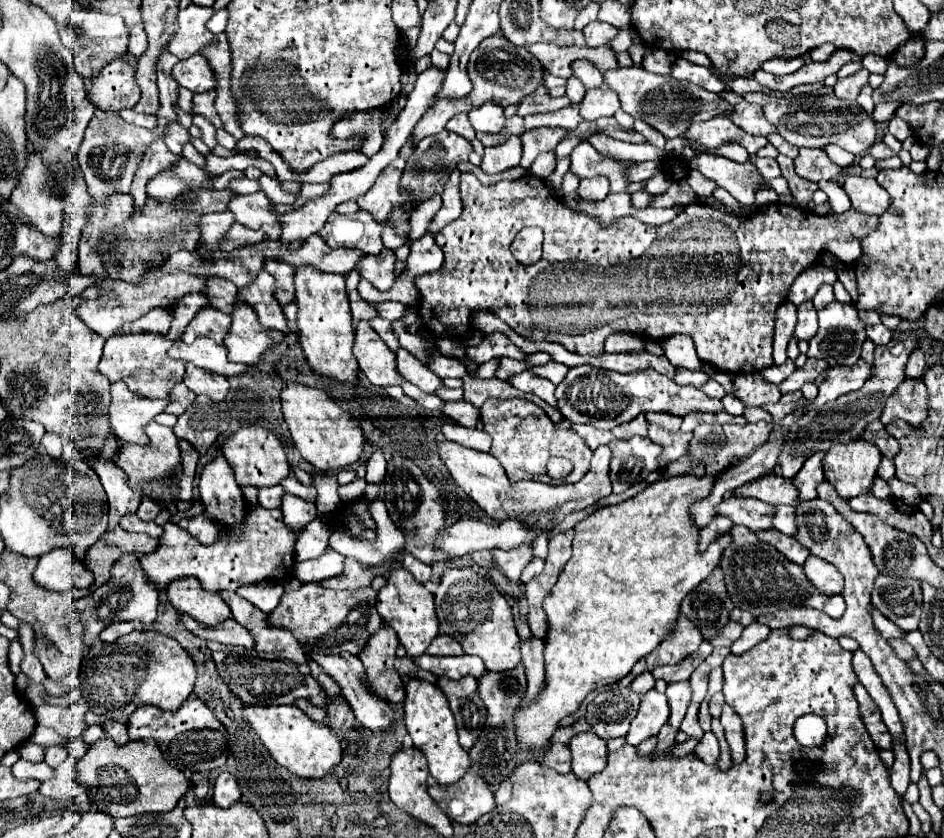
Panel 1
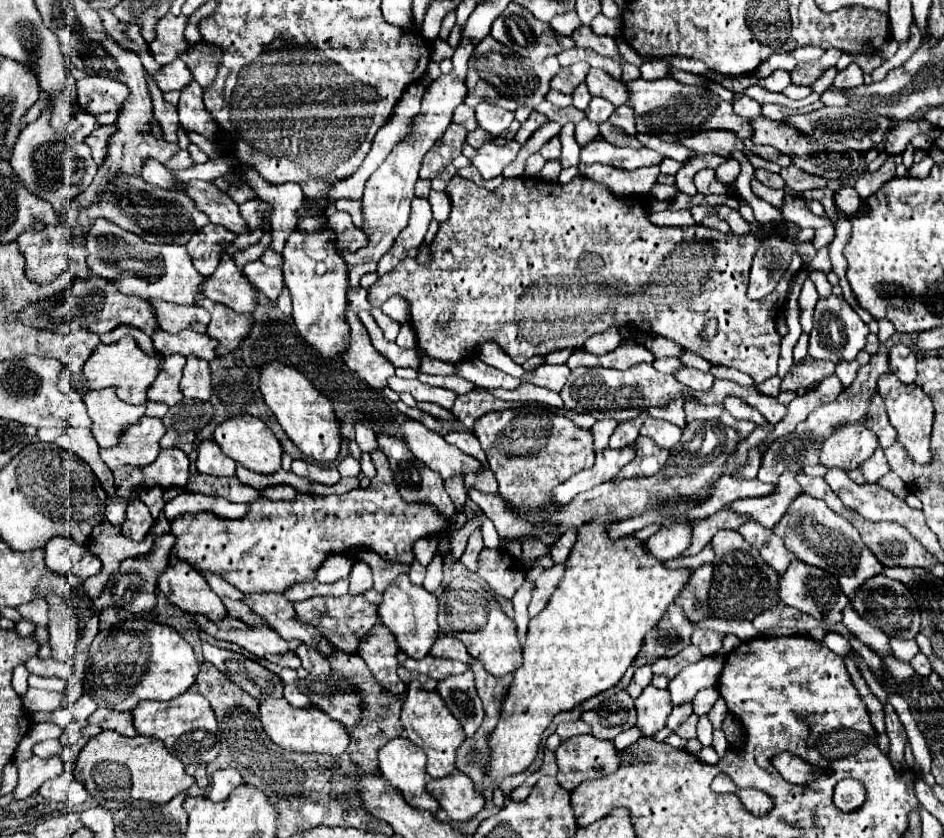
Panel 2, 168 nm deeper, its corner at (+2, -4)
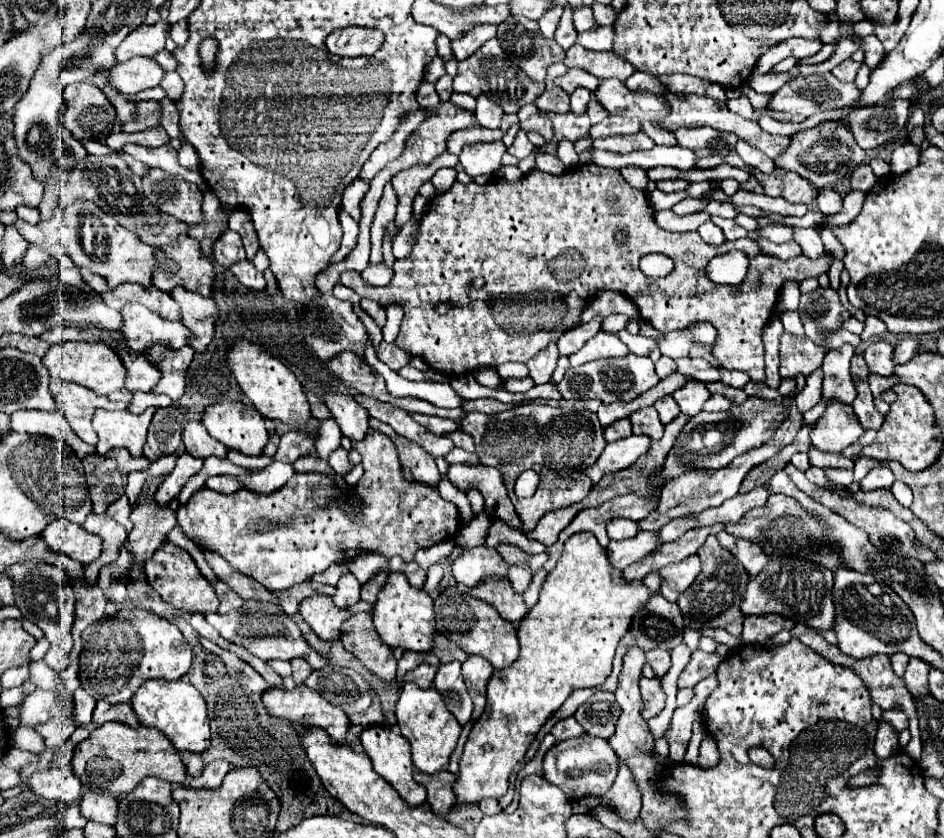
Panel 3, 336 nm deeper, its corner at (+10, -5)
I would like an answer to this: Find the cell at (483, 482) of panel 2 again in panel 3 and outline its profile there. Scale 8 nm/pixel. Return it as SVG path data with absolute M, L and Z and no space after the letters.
M452 448L452 450L450 450L450 456L446 456L446 462L448 462L448 464L460 464L460 462L476 464L476 462L478 462L478 456L476 456L476 454L462 452L460 448Z

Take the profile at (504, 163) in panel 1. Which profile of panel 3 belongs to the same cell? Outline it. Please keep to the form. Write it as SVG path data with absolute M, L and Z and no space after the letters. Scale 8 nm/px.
M490 142L490 144L468 144L462 148L460 164L470 176L482 176L482 174L494 174L502 162L502 154L506 152L506 146L502 142Z

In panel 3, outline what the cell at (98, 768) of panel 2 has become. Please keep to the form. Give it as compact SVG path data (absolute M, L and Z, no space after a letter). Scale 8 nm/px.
M106 722L96 728L84 742L74 748L74 774L82 780L86 788L106 788L116 796L132 792L138 782L146 776L168 780L172 784L184 784L186 766L180 758L180 752L172 746L164 732L158 728L130 728L120 722Z

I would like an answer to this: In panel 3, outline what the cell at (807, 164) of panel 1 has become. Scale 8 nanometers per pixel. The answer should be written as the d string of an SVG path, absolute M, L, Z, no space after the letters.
M774 168L772 174L764 174L760 170L752 170L752 176L766 188L768 196L782 196L788 202L798 204L810 204L816 196L816 186L812 186L808 180L802 180L796 172L788 172L782 168Z

